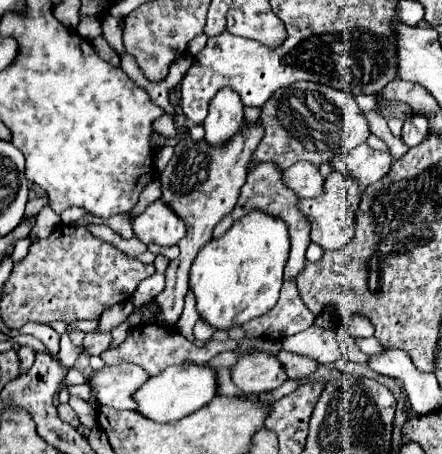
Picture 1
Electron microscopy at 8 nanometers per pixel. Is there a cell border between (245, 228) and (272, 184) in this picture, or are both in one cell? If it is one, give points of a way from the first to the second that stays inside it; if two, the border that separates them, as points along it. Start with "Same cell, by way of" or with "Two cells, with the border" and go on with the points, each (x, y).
Two cells, with the border (235, 221), (239, 221), (243, 216), (255, 210), (260, 210), (287, 224), (290, 252), (288, 253), (288, 260), (284, 269), (284, 281)

